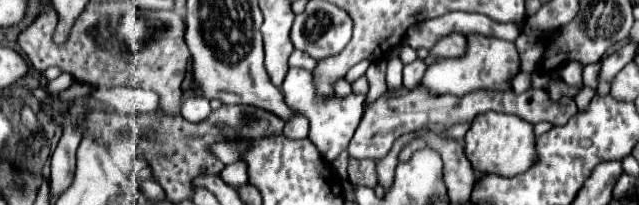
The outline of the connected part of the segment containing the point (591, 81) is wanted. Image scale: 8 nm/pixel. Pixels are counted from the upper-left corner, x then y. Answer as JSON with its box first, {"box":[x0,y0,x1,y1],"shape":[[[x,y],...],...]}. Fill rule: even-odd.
{"box":[583,64,601,88],"shape":[[[589,64],[583,68],[583,84],[589,88],[597,88],[597,72],[601,64]]]}

